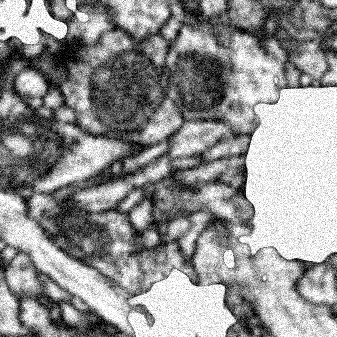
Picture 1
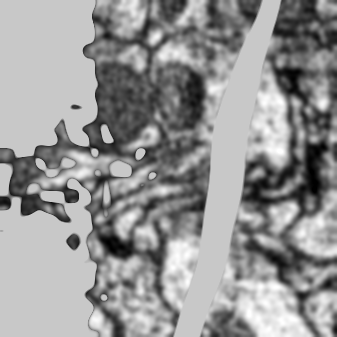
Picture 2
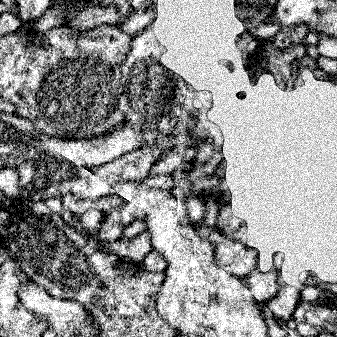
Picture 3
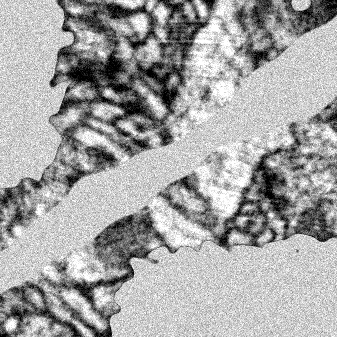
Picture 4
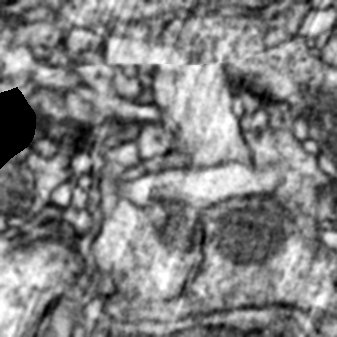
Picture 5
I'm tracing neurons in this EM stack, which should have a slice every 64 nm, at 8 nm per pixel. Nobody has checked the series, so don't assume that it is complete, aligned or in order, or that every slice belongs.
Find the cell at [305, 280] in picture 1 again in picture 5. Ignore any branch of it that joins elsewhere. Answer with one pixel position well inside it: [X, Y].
[48, 34]

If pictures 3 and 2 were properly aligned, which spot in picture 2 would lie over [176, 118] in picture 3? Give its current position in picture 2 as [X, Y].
[200, 120]

